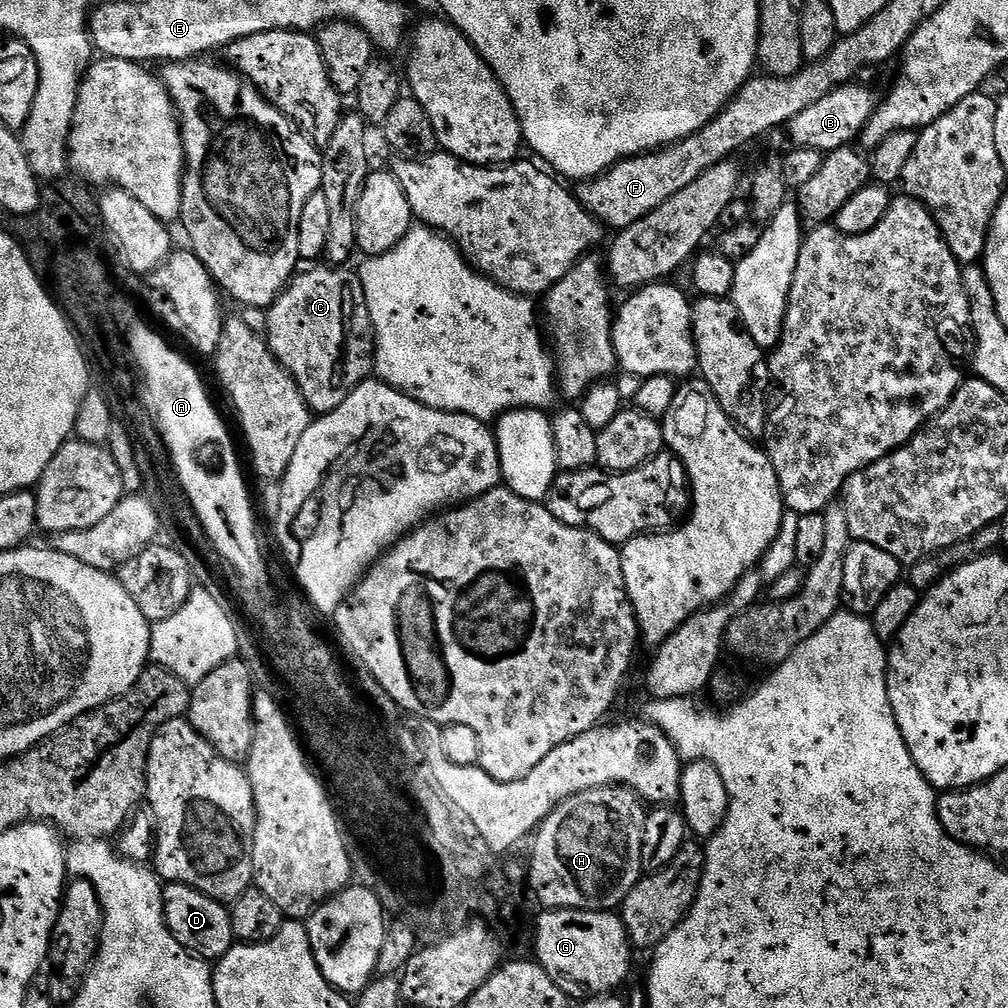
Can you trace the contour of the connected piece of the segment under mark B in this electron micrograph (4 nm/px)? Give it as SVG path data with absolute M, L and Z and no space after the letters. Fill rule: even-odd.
M853 82L844 84L838 90L826 94L814 106L802 110L798 118L794 118L786 125L786 133L797 148L809 148L821 154L827 154L839 148L849 147L859 137L860 132L870 122L878 103L878 96L875 96L871 87Z

